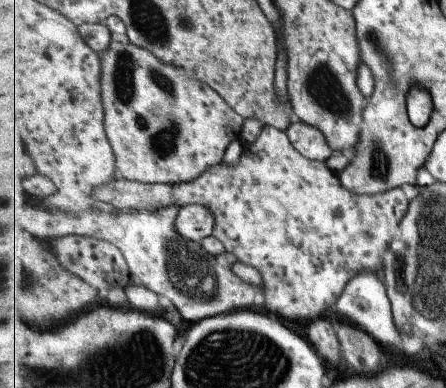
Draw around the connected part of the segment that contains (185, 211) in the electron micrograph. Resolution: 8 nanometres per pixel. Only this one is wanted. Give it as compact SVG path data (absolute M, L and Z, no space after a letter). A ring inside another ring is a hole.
M188 204L181 207L176 227L186 239L201 242L213 235L216 225L214 212L202 204Z

